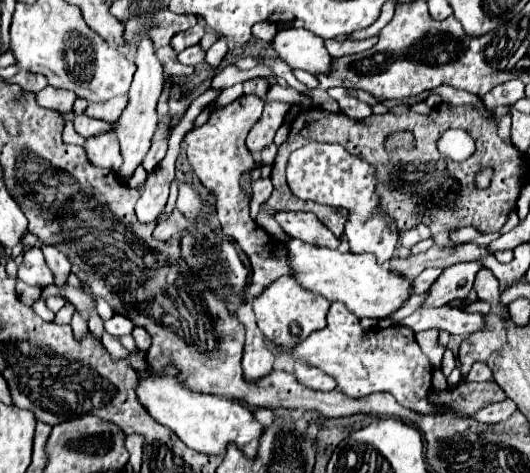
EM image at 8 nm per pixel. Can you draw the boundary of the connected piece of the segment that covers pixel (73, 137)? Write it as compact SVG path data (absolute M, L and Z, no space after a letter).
M60 113L60 115L62 115L64 119L64 130L62 134L63 141L66 144L83 146L84 137L76 133L74 130L73 119L75 117L75 113Z

